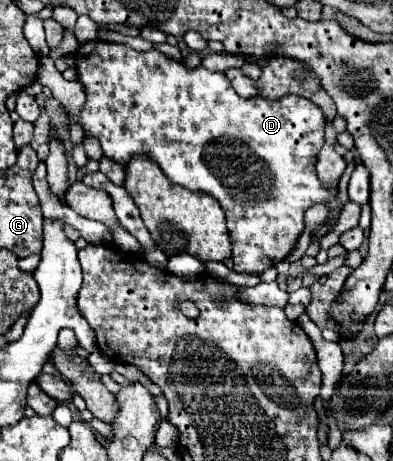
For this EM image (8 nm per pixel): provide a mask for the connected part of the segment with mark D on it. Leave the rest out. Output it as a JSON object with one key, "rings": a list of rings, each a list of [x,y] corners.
{"rings":[[[89,41],[89,43],[83,43],[79,45],[79,49],[75,51],[75,71],[77,71],[77,81],[83,85],[85,89],[85,95],[87,95],[87,101],[85,105],[81,107],[81,111],[77,115],[69,113],[65,107],[61,107],[59,115],[67,119],[67,127],[71,129],[73,121],[85,131],[85,135],[89,137],[97,137],[99,143],[101,143],[101,149],[103,149],[103,155],[111,161],[117,161],[119,165],[127,165],[131,161],[131,157],[135,155],[143,155],[143,157],[151,157],[159,169],[165,173],[165,177],[175,183],[175,185],[181,185],[189,191],[197,191],[197,193],[205,193],[205,195],[211,195],[219,201],[221,209],[225,211],[227,215],[227,229],[229,229],[229,237],[231,237],[231,245],[233,245],[233,263],[235,263],[235,271],[237,273],[263,273],[265,269],[277,265],[279,261],[287,259],[287,255],[293,251],[299,235],[303,233],[305,229],[305,211],[315,205],[315,203],[325,203],[329,207],[329,217],[335,217],[335,222],[331,224],[330,230],[333,229],[342,207],[337,199],[338,189],[325,189],[321,185],[321,181],[317,179],[317,173],[315,173],[315,161],[317,161],[317,153],[325,141],[325,115],[321,111],[319,105],[315,105],[313,101],[305,99],[305,97],[299,97],[299,95],[285,95],[281,99],[263,99],[263,97],[251,97],[251,99],[243,99],[237,95],[237,91],[231,87],[229,79],[225,77],[225,73],[213,73],[213,71],[207,71],[203,65],[199,65],[197,69],[189,69],[185,67],[183,63],[175,61],[175,59],[169,59],[167,55],[163,55],[161,51],[157,49],[151,49],[151,51],[135,51],[127,45],[121,45],[121,43],[107,43],[107,41]]]}

